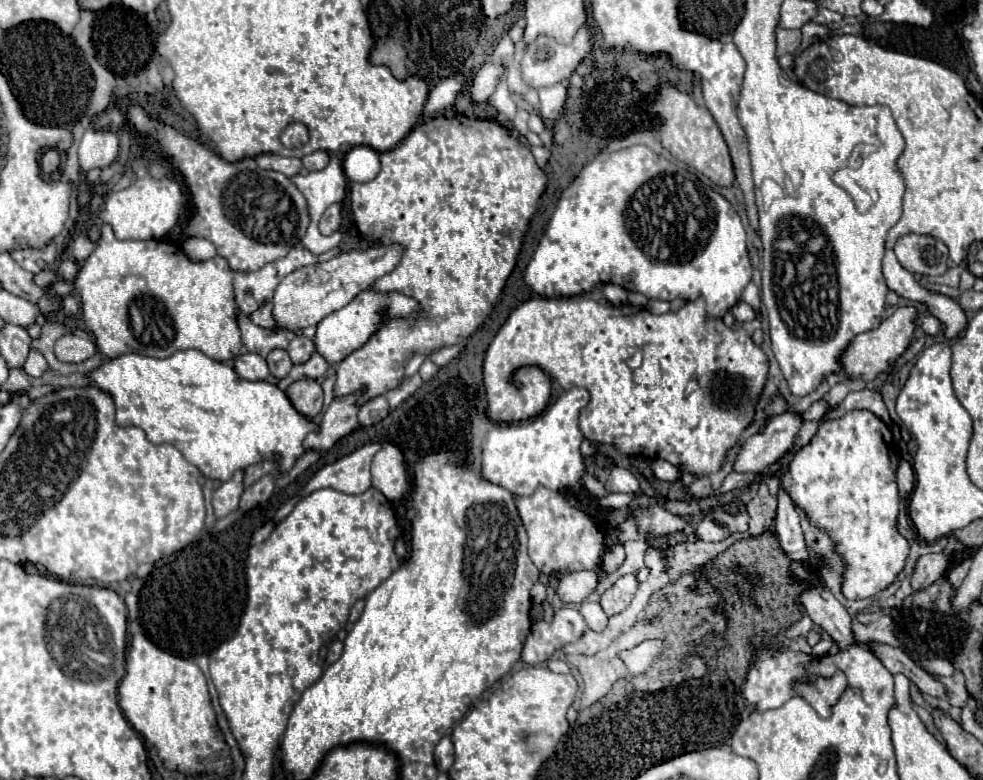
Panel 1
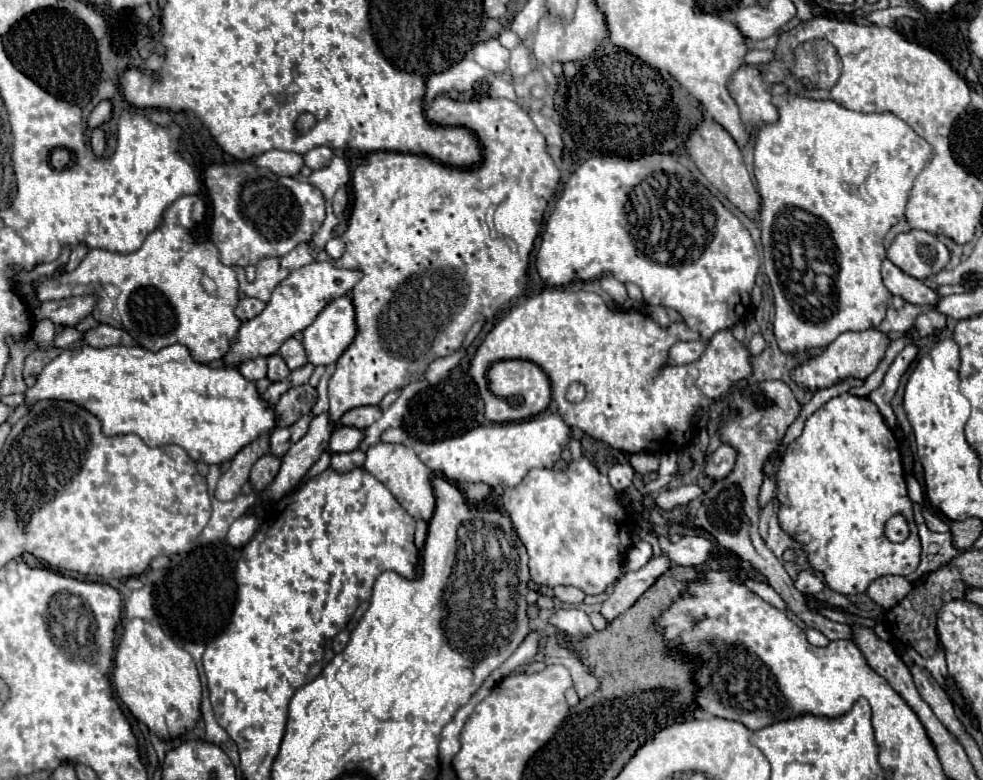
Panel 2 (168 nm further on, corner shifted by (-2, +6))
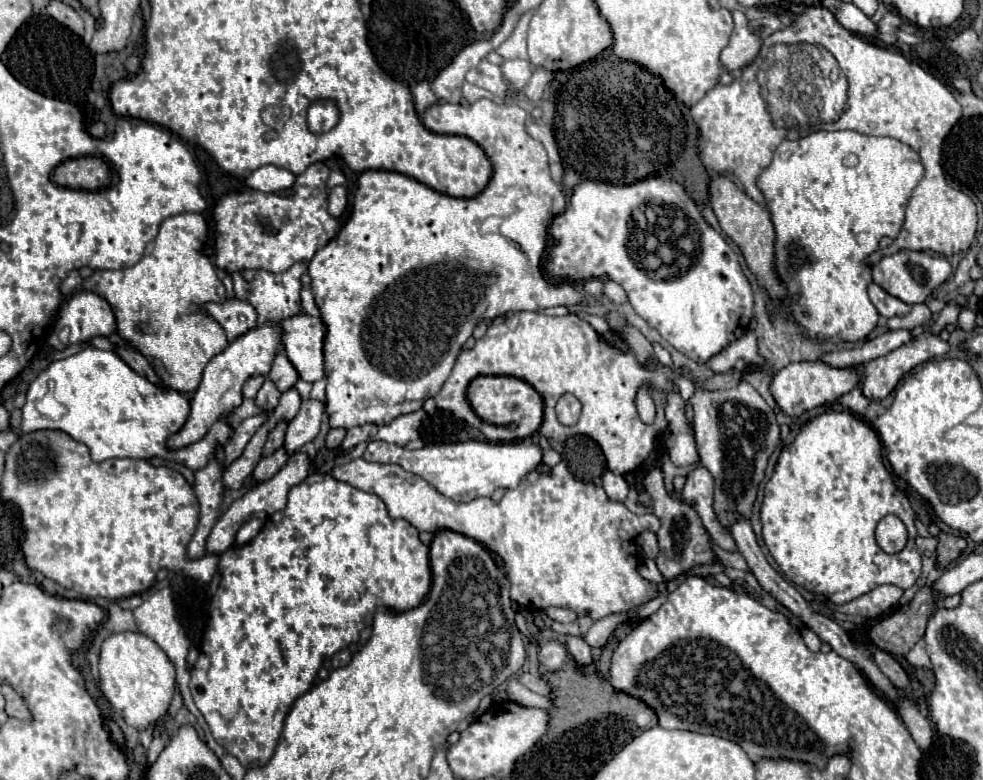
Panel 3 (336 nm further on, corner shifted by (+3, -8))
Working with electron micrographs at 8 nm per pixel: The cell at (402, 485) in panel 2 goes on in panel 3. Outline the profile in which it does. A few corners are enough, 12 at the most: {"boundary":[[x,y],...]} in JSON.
{"boundary":[[565,462],[501,502],[441,496],[397,464],[331,474],[419,532],[497,552],[511,600],[599,620],[645,604],[659,528]]}

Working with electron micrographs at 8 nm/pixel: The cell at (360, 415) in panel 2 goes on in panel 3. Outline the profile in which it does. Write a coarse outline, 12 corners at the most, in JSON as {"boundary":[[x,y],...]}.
{"boundary":[[345,428],[327,432],[325,446],[329,450],[339,448],[347,434]]}

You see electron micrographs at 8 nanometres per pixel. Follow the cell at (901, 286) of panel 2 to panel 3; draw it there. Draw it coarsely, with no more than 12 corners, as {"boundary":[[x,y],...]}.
{"boundary":[[877,284],[869,286],[869,298],[885,318],[905,316],[911,306],[891,296]]}

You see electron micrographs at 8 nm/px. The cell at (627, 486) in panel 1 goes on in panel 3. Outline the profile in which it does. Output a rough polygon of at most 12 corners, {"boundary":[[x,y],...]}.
{"boundary":[[605,472],[603,488],[609,500],[623,502],[629,494],[627,482]]}

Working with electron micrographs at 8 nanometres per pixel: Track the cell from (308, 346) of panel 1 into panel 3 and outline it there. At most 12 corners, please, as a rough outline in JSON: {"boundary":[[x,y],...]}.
{"boundary":[[285,354],[273,362],[269,378],[281,392],[299,380],[297,370]]}

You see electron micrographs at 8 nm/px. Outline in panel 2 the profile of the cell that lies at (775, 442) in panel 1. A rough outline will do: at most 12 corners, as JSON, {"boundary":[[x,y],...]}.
{"boundary":[[722,444],[706,458],[710,480],[728,476],[736,462],[734,448]]}

